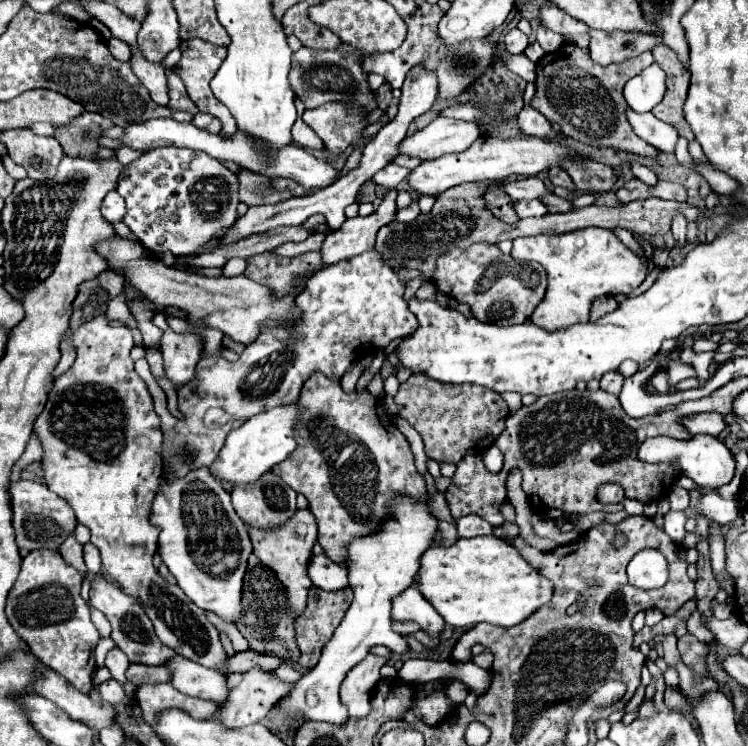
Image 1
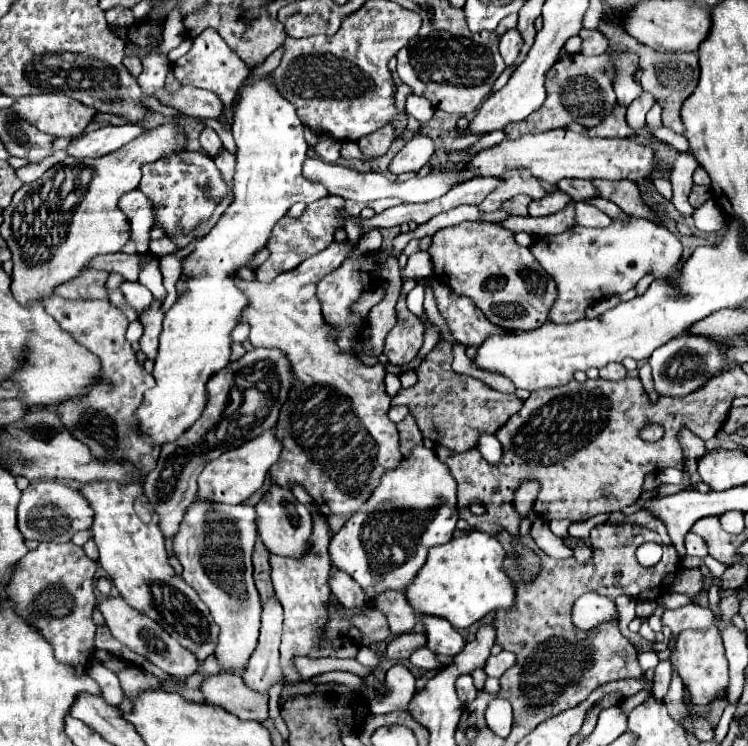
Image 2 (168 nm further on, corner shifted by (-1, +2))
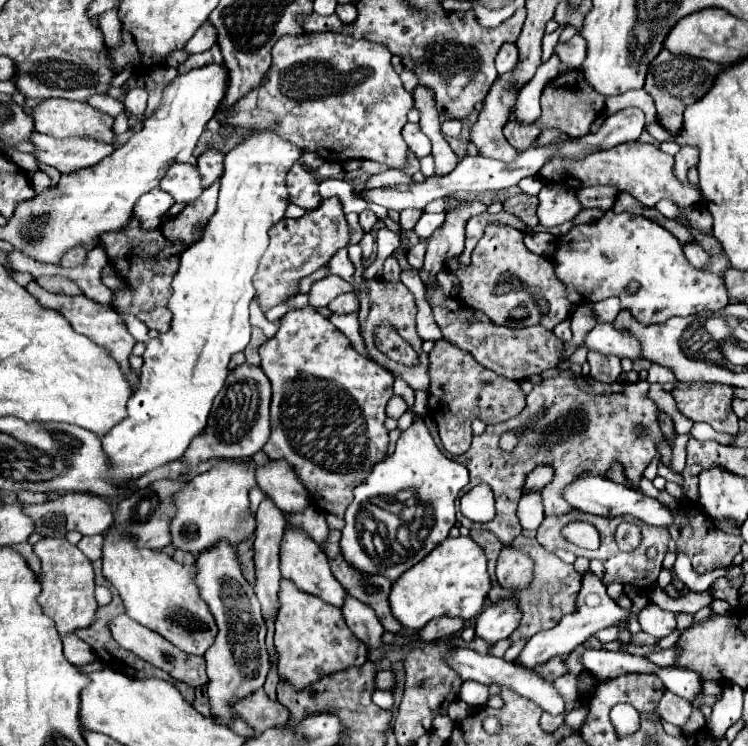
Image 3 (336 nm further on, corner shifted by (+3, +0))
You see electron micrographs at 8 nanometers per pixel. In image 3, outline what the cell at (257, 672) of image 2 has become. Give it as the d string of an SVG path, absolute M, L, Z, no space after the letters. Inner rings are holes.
M262 500L260 502L260 508L256 512L256 522L258 522L258 528L256 528L256 540L254 540L254 562L256 562L256 584L254 584L254 592L262 604L262 614L264 618L274 618L276 616L276 610L278 610L278 584L280 584L280 560L278 560L278 554L280 554L280 538L282 538L282 532L284 532L284 526L286 526L286 520L284 520L284 514L274 506L272 500Z

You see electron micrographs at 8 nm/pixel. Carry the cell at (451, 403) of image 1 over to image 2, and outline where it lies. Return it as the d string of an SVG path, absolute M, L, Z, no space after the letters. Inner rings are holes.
M442 338L418 366L418 384L412 388L400 388L392 398L392 404L406 404L426 438L448 446L454 452L464 452L478 446L480 434L492 434L504 426L504 422L522 408L522 400L516 394L502 394L486 386L482 380L456 374L452 370L452 348L454 344Z

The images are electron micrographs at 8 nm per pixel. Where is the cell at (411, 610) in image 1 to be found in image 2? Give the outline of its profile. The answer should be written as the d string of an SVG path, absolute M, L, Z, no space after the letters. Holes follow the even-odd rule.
M422 616L424 620L424 632L428 636L428 648L434 654L444 654L444 656L458 656L466 642L464 638L452 628L452 624L444 618L436 618L436 616Z

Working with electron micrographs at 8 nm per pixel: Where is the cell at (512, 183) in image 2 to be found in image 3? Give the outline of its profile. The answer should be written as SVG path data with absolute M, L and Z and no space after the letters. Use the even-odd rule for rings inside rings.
M506 72L496 78L484 100L478 122L472 126L470 132L472 144L478 148L478 154L500 162L512 162L518 158L518 152L514 152L514 148L502 134L502 126L508 122L508 114L514 108L520 92L514 86L512 78L514 72Z

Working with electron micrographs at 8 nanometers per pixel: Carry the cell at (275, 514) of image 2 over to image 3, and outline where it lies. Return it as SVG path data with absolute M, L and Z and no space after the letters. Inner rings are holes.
M284 514L284 516L286 516L288 526L284 530L282 544L280 544L280 572L282 572L282 576L292 580L300 590L316 594L318 598L326 600L328 604L334 604L340 608L344 602L346 590L332 576L332 570L330 570L330 564L328 564L328 558L326 558L322 546L318 542L314 542L312 536L308 536L308 532L304 532L302 528L290 526L290 514Z

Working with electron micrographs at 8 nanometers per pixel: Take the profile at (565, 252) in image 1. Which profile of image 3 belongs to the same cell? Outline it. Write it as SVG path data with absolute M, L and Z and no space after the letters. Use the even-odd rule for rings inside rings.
M608 210L596 222L574 226L566 236L558 236L552 264L572 306L618 296L622 308L630 308L640 324L658 324L672 316L690 316L696 312L718 312L728 304L722 276L690 266L680 240L646 216ZM630 282L640 284L632 294L628 292Z

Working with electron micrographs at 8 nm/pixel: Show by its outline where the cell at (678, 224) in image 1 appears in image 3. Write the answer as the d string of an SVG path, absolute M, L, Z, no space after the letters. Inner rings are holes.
M682 146L680 152L674 156L674 176L680 182L688 182L686 174L696 164L698 164L698 152L694 152L694 148L690 148L690 146Z

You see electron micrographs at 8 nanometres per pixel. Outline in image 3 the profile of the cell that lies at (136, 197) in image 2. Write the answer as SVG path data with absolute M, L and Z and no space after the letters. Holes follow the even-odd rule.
M154 188L138 198L134 206L134 218L140 222L142 230L156 230L162 222L162 216L172 204L174 200L170 200L166 192L162 192L160 188Z

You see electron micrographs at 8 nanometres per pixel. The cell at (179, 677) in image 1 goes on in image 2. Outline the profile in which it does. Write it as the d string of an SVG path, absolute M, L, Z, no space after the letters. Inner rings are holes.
M218 674L202 682L202 694L208 704L222 706L242 720L264 722L268 718L268 694L250 690L238 674Z

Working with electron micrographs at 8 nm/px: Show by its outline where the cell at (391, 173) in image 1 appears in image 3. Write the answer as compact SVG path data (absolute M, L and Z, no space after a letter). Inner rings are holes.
M408 122L408 124L404 126L404 130L402 130L402 136L404 136L404 140L406 140L406 144L408 144L410 152L412 152L418 160L430 154L432 144L430 144L428 136L420 130L420 126L418 126L418 124Z

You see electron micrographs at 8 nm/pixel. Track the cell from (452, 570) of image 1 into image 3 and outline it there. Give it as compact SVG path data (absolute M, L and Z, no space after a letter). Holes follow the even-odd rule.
M470 536L446 538L440 542L424 560L412 566L392 584L390 592L390 608L398 620L410 628L420 630L432 618L462 618L472 620L482 612L482 606L492 588L492 580L488 576L488 558L484 548L474 542Z

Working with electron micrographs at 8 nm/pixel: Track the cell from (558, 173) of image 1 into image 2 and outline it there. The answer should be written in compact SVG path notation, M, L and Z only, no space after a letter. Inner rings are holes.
M562 180L558 182L558 188L574 198L574 202L586 202L592 198L598 198L598 188L590 180Z

